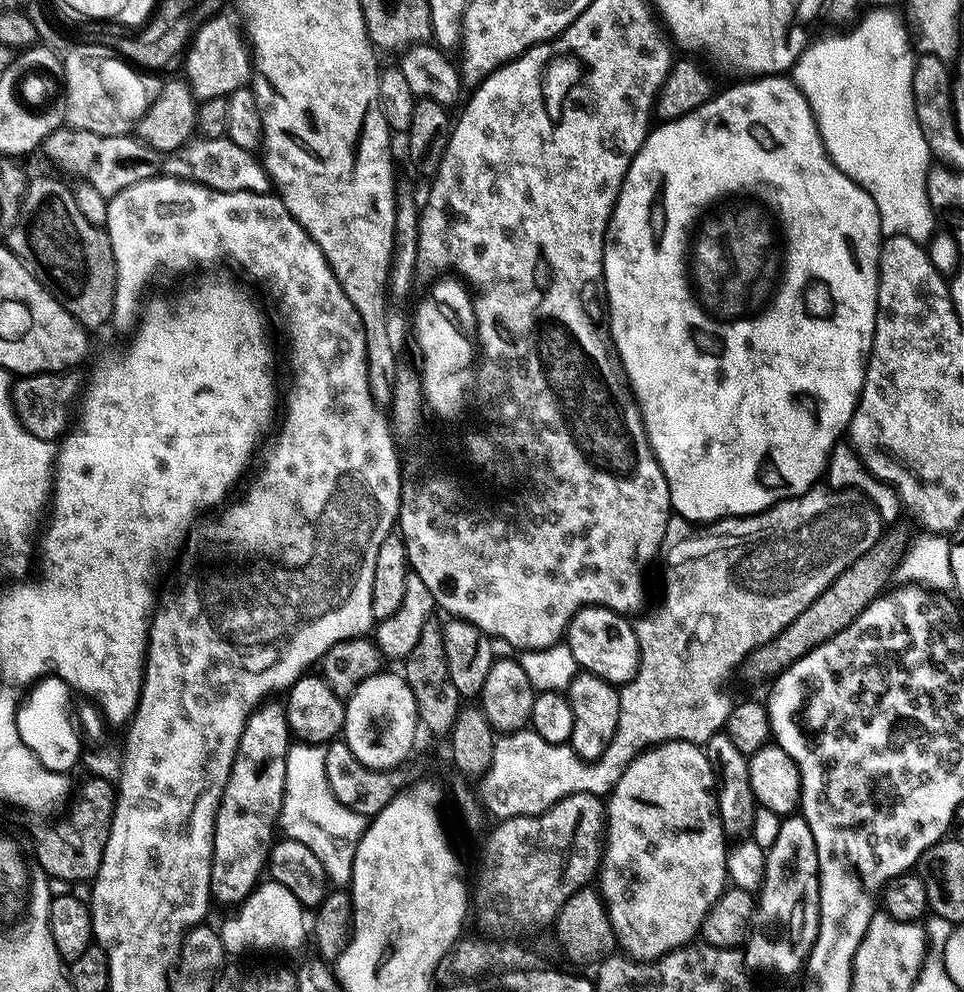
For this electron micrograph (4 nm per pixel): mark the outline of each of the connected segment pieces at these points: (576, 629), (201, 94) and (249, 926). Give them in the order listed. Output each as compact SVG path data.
M603 606L579 608L568 624L566 643L574 656L577 669L594 674L606 682L623 686L631 684L640 665L640 647L631 619Z
M213 15L211 20L204 21L199 28L195 29L190 47L183 57L183 60L185 59L183 75L197 101L231 96L249 83L254 72L250 63L250 48L241 29L237 25L236 29L226 17L220 15Z
M261 882L233 912L236 913L218 928L225 953L264 952L267 948L272 952L292 952L304 944L306 909L290 890L286 890L286 886Z

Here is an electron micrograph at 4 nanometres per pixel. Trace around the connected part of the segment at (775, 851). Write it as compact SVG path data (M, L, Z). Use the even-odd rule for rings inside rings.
M789 814L780 821L778 836L774 838L774 846L767 849L767 860L765 862L764 882L759 888L758 899L754 904L754 915L750 925L750 931L746 937L746 943L742 948L745 965L749 969L765 968L768 972L781 972L782 975L788 976L791 972L796 972L805 967L808 953L812 950L812 944L816 940L816 931L820 925L820 871L818 870L818 858L816 857L816 847L814 846L814 834L810 834L810 826L805 822L803 815Z

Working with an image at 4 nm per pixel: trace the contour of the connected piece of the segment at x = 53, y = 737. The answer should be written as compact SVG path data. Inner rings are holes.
M44 677L34 684L25 704L17 707L16 725L19 737L30 751L51 772L69 773L82 756L81 733L77 732L70 714L72 689L60 677Z

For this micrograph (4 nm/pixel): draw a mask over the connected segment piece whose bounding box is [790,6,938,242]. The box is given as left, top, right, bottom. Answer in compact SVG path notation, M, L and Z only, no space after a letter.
M887 6L868 11L859 17L860 25L845 36L828 36L805 47L790 69L790 79L806 98L816 119L818 134L826 146L828 156L878 206L880 231L885 237L905 236L911 240L927 242L932 239L938 225L932 215L934 209L928 201L928 170L930 153L928 143L918 122L912 79L917 57L910 39L905 17L891 12Z

